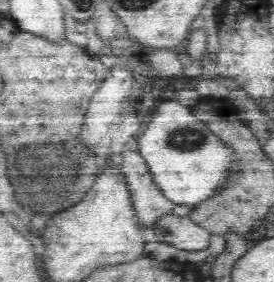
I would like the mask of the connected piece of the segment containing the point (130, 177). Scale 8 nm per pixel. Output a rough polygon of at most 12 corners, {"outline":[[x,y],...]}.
{"outline":[[124,148],[118,169],[139,223],[172,211],[141,153]]}

